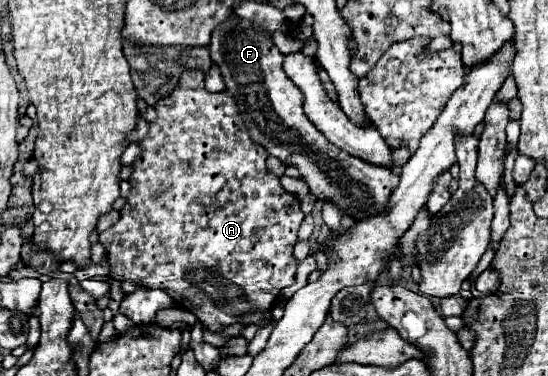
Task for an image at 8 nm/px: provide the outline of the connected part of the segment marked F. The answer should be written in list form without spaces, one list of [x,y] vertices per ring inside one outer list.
[[[227,20],[215,28],[209,44],[211,60],[219,66],[223,82],[227,86],[227,92],[235,96],[237,110],[243,116],[243,122],[247,126],[249,136],[253,142],[259,142],[269,154],[277,156],[281,162],[295,166],[301,172],[301,180],[309,186],[309,192],[319,200],[319,202],[329,202],[337,206],[341,212],[353,216],[355,220],[367,218],[373,210],[385,210],[387,202],[391,198],[391,192],[395,190],[395,184],[399,184],[399,176],[387,168],[387,166],[377,166],[369,164],[361,158],[355,158],[347,154],[345,150],[339,150],[335,144],[331,144],[305,116],[303,112],[303,94],[291,80],[287,80],[281,64],[283,64],[283,54],[279,48],[271,42],[269,34],[255,34],[251,28],[249,20]]]

